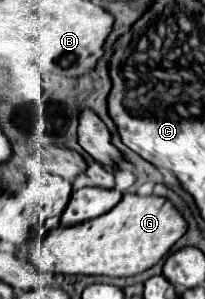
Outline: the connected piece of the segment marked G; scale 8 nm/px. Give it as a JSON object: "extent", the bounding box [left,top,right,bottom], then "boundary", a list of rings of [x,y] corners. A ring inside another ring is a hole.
{"extent":[16,193,186,277],"boundary":[[[126,193],[114,211],[108,211],[98,219],[78,223],[74,227],[40,227],[38,235],[32,241],[22,243],[16,253],[28,253],[30,261],[40,273],[128,277],[154,267],[184,233],[186,221],[168,199],[156,195],[140,197]]]}

